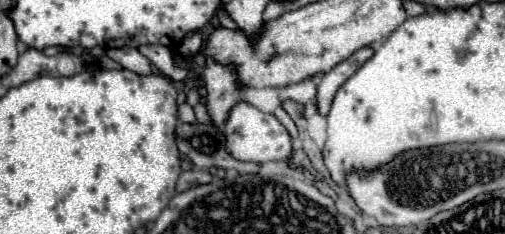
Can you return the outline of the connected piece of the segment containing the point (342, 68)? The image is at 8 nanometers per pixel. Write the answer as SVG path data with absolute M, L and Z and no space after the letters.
M362 47L362 49L358 49L356 53L352 53L348 59L344 59L342 63L338 63L330 73L326 73L326 75L322 77L322 81L320 81L320 85L318 85L318 97L316 97L320 115L326 115L326 113L328 113L328 109L330 109L330 105L332 105L332 99L334 99L336 91L340 89L340 85L342 85L352 73L356 73L358 67L372 57L372 53L374 53L372 47Z

